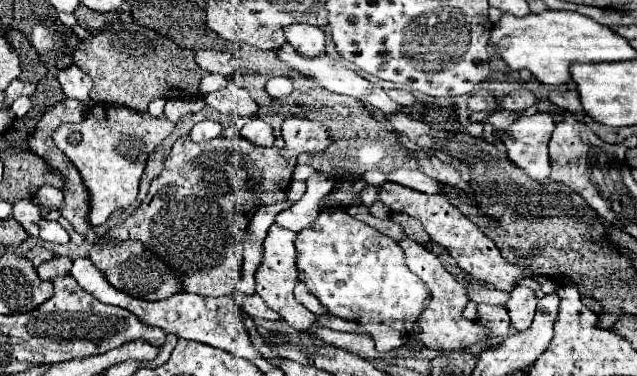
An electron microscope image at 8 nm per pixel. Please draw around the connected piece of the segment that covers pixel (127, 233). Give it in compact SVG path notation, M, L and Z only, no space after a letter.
M286 118L282 123L282 134L286 146L284 148L262 148L248 142L244 136L236 138L212 138L206 142L190 142L188 136L174 142L170 156L164 162L164 170L152 180L148 196L142 204L116 228L114 240L140 240L148 250L162 256L164 262L182 272L182 286L186 292L202 294L202 296L232 296L240 282L240 258L242 258L242 236L246 230L238 230L236 226L236 210L234 204L248 202L254 198L262 198L262 204L274 204L286 200L286 190L290 184L292 170L296 166L298 154L312 152L318 154L332 144L330 130L308 118Z

